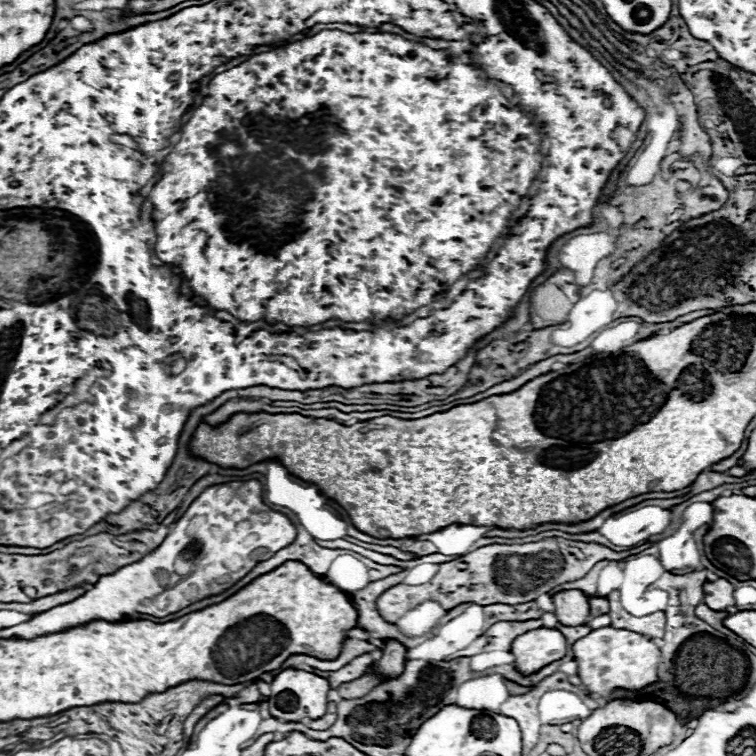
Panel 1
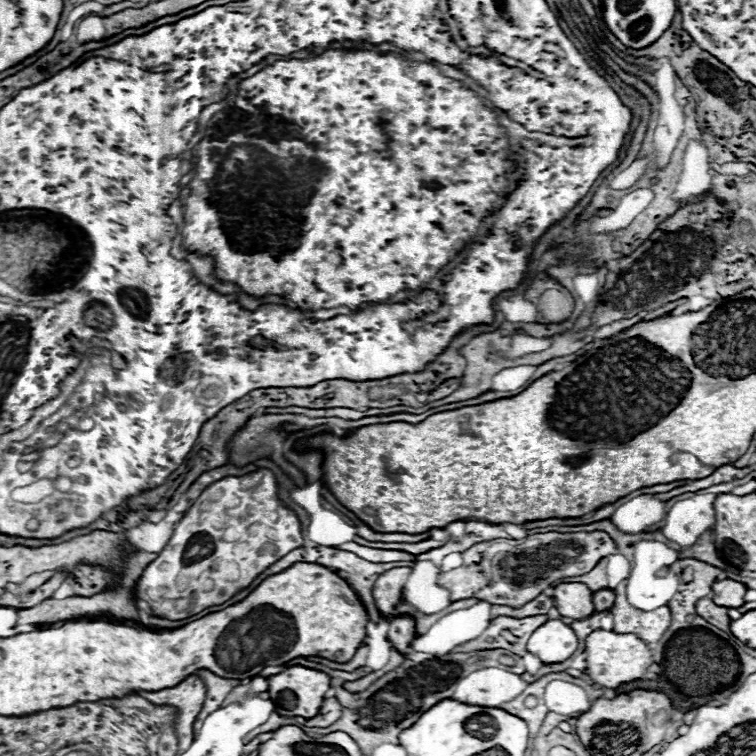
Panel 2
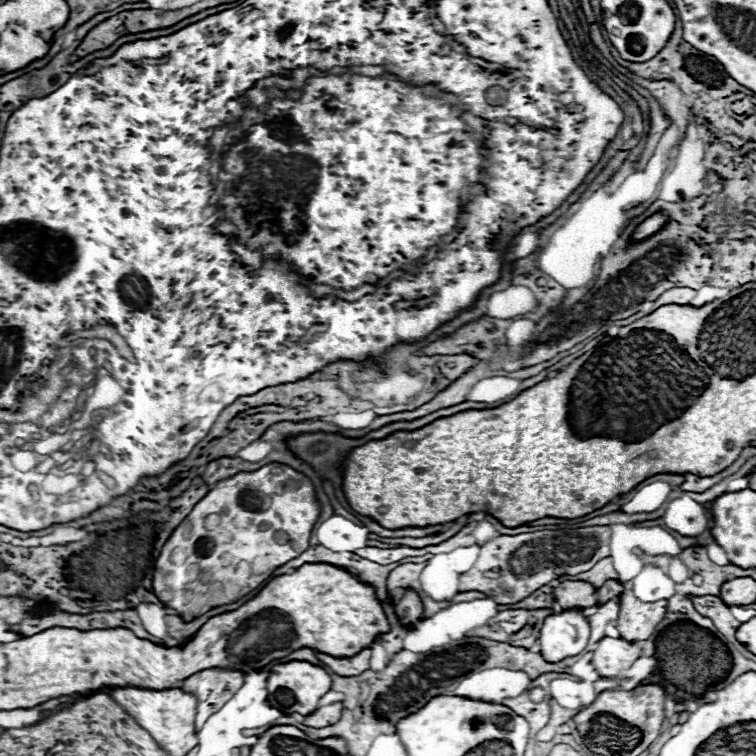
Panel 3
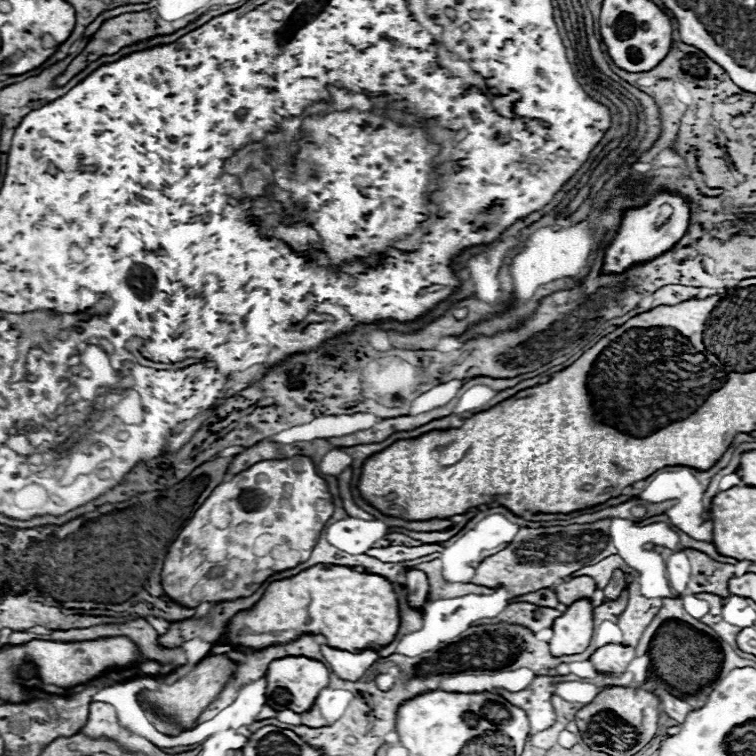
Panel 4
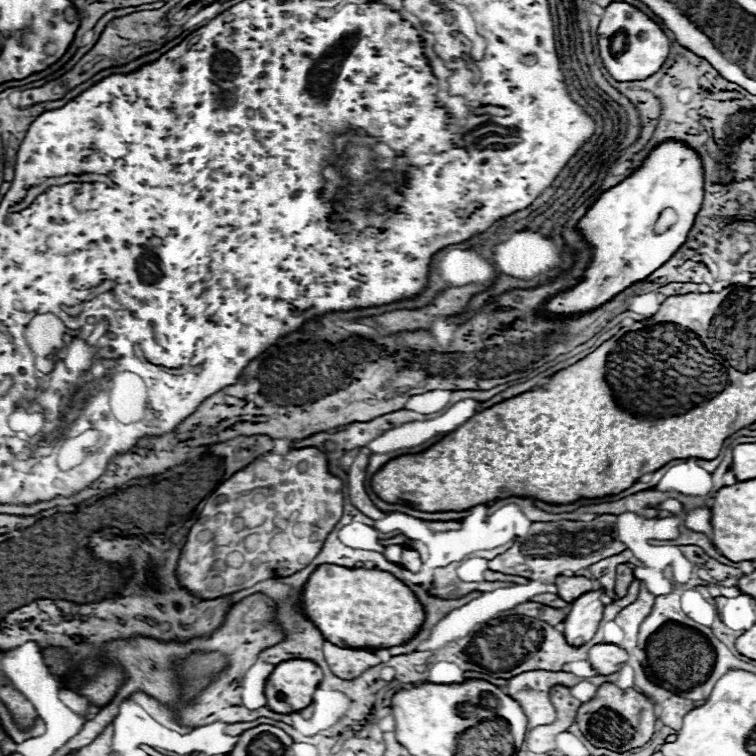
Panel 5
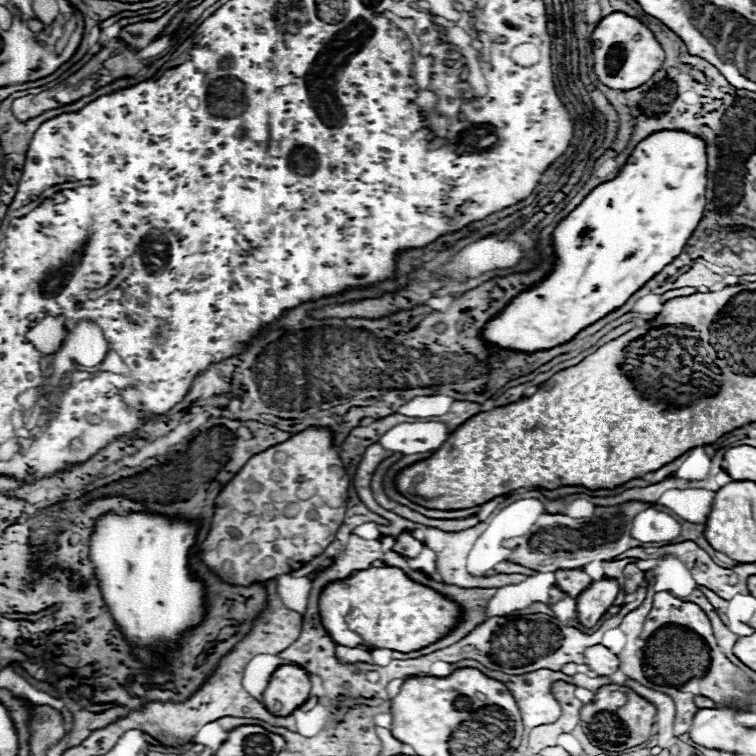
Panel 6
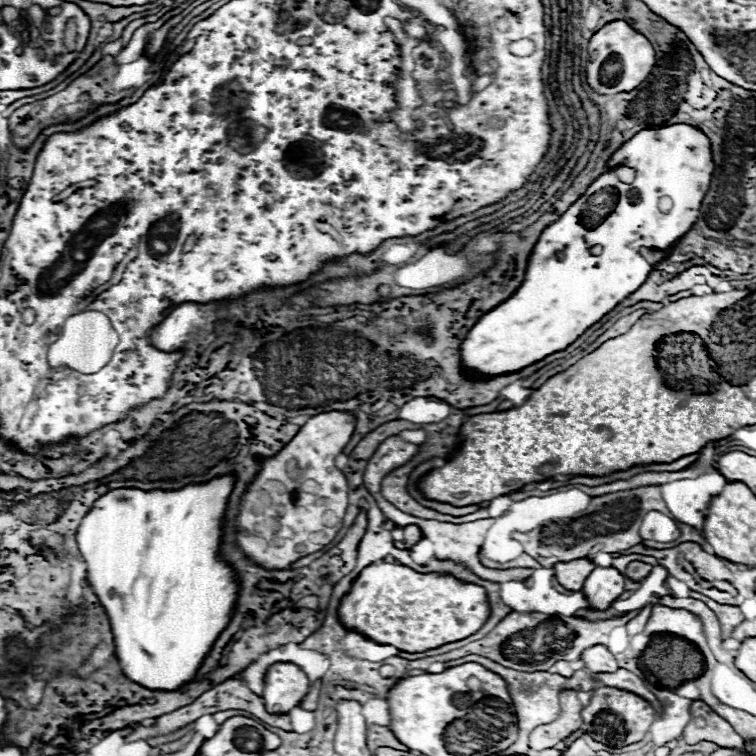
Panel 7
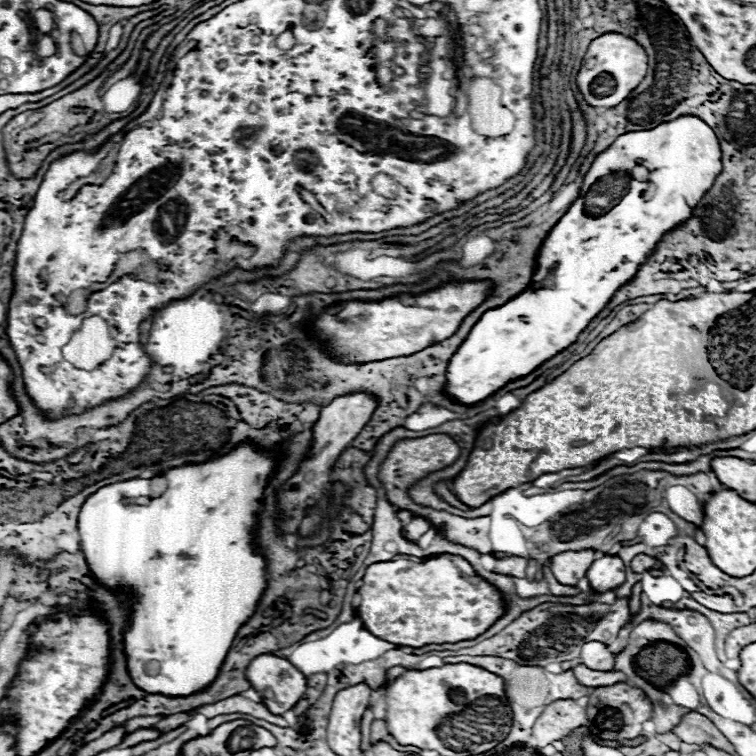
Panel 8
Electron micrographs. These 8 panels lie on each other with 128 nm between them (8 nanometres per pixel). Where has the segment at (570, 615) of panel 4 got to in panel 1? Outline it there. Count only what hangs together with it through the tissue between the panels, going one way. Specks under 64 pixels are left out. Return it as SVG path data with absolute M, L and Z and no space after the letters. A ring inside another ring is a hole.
M536 628L536 630L530 630L522 636L518 636L514 642L512 642L512 654L516 658L514 666L522 672L522 674L532 674L536 670L540 670L542 666L554 662L554 660L560 660L566 656L566 638L562 636L560 630L556 628Z

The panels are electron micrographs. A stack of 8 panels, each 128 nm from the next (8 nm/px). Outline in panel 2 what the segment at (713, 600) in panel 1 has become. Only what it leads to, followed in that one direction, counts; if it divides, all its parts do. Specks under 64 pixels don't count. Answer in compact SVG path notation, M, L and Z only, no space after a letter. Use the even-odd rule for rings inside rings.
M720 580L712 584L712 600L718 606L726 608L740 608L744 604L744 594L746 594L746 584L736 582L736 580Z

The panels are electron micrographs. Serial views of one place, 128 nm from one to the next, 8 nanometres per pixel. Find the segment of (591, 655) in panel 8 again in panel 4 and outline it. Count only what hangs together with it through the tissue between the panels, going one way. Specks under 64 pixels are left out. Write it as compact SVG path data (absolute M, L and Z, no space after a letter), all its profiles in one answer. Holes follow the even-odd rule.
M622 644L600 646L590 656L594 668L604 674L622 674L632 660L634 660L634 648Z

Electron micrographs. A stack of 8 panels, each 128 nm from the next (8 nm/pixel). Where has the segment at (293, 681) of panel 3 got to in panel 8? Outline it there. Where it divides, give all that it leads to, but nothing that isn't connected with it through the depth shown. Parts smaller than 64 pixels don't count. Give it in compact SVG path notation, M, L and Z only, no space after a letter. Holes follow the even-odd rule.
M274 654L256 656L246 668L246 678L274 714L290 710L306 690L306 676L286 658Z

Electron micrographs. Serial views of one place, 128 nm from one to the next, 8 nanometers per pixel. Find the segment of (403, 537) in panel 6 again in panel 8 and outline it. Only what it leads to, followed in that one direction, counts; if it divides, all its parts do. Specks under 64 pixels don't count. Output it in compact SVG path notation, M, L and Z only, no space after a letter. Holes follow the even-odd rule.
M416 516L416 518L412 518L410 524L404 526L404 538L416 542L428 528L430 528L430 522L426 518L422 518L422 516Z

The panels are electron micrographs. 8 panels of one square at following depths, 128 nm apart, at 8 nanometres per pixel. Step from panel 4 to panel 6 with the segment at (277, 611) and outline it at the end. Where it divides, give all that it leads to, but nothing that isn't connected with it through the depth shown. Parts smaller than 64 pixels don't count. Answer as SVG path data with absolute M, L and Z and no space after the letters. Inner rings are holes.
M382 566L358 570L350 578L328 584L320 596L320 618L336 644L414 652L434 644L436 640L444 638L450 630L454 630L454 626L460 620L460 606L446 598L444 594L414 582L404 574L404 570L394 566Z

